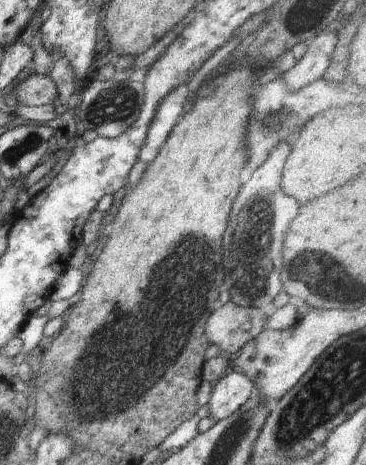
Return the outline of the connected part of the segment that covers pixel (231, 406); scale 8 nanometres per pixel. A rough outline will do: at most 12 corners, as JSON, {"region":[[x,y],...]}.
{"region":[[249,376],[221,377],[208,404],[214,421],[228,419],[255,392]]}

